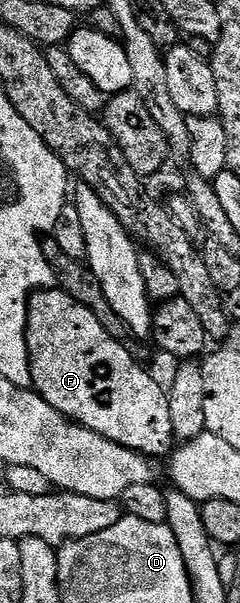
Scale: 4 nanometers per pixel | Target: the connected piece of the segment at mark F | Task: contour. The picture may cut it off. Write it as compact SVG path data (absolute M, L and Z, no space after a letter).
M40 289L27 300L27 352L31 362L31 387L53 409L66 415L93 433L141 455L170 456L173 450L173 421L169 418L167 391L143 368L144 364L127 351L126 342L113 338L71 295L62 289Z

